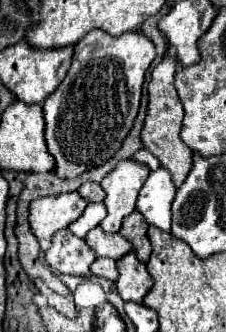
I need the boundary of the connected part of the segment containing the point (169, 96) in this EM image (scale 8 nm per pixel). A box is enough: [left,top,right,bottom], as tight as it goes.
[141,55,193,187]

